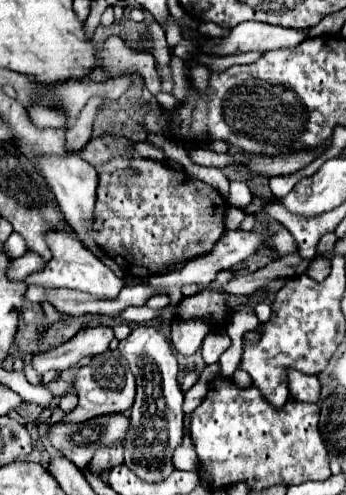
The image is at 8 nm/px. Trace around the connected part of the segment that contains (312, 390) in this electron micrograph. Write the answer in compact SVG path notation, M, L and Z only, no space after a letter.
M289 370L289 392L299 402L317 402L321 384L317 376L299 374L297 370Z

